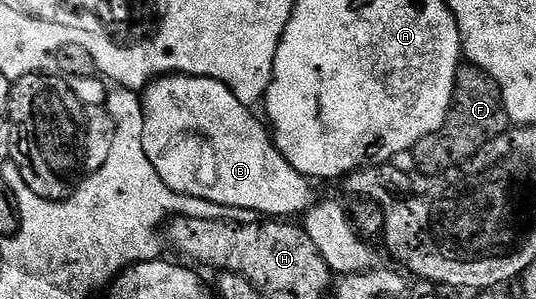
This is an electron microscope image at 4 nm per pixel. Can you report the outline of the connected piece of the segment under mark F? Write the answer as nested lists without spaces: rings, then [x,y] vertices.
[[[462,63],[457,69],[455,86],[453,87],[453,104],[449,107],[449,117],[435,134],[427,134],[412,149],[416,171],[427,176],[439,176],[467,162],[472,156],[477,156],[487,142],[499,138],[499,134],[508,132],[511,121],[501,88],[495,78],[487,74],[478,64]]]

